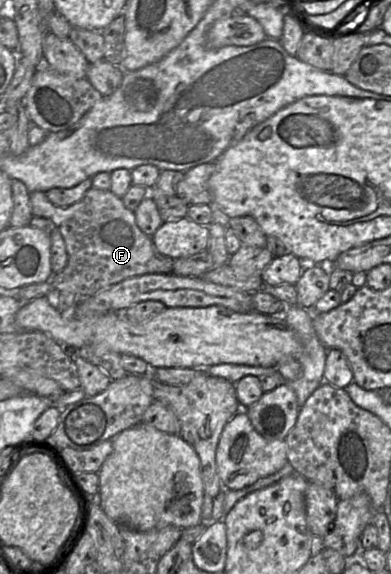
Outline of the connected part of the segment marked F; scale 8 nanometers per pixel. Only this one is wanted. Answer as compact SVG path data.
M91 187L78 202L68 207L57 207L47 198L46 193L34 191L29 193L31 213L35 217L51 220L59 229L64 240L68 261L66 267L53 275L50 280L54 293L71 292L82 298L117 284L127 278L144 274L172 274L174 259L161 254L151 237L144 234L136 225L134 212L127 209L122 199L110 190L99 190Z

